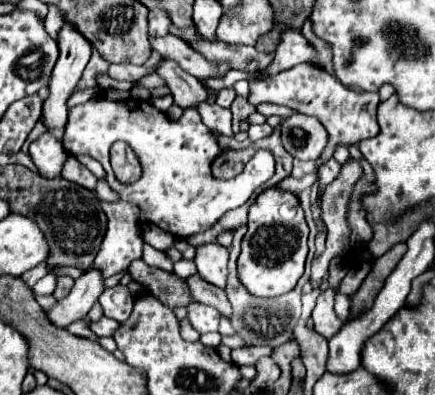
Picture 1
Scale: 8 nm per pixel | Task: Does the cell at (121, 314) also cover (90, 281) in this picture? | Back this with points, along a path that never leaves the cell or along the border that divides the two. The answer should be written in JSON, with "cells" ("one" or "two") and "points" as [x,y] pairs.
{"cells":"two","points":[[99,301],[99,298],[101,297],[101,294],[104,292],[104,290]]}

